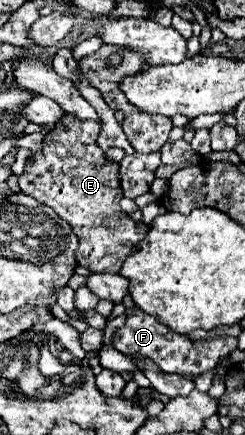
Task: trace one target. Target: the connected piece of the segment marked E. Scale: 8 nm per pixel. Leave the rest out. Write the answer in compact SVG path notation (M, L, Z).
M67 114L63 118L63 122L59 122L57 126L63 126L63 128L71 126L71 166L67 166L67 162L63 162L63 160L55 160L55 154L59 154L59 152L53 152L51 134L47 134L45 142L43 142L43 150L37 154L31 154L31 158L35 162L33 168L27 168L23 178L19 176L19 188L27 196L33 196L37 202L53 208L63 220L67 220L71 224L71 228L75 230L75 234L79 238L79 248L77 248L79 266L85 266L91 272L115 272L117 274L121 270L127 254L131 254L135 244L145 238L149 228L147 228L147 224L139 224L139 222L131 220L119 206L119 200L123 198L119 162L109 162L105 158L105 154L93 144L93 138L97 138L101 126L97 122L81 122L73 114Z

